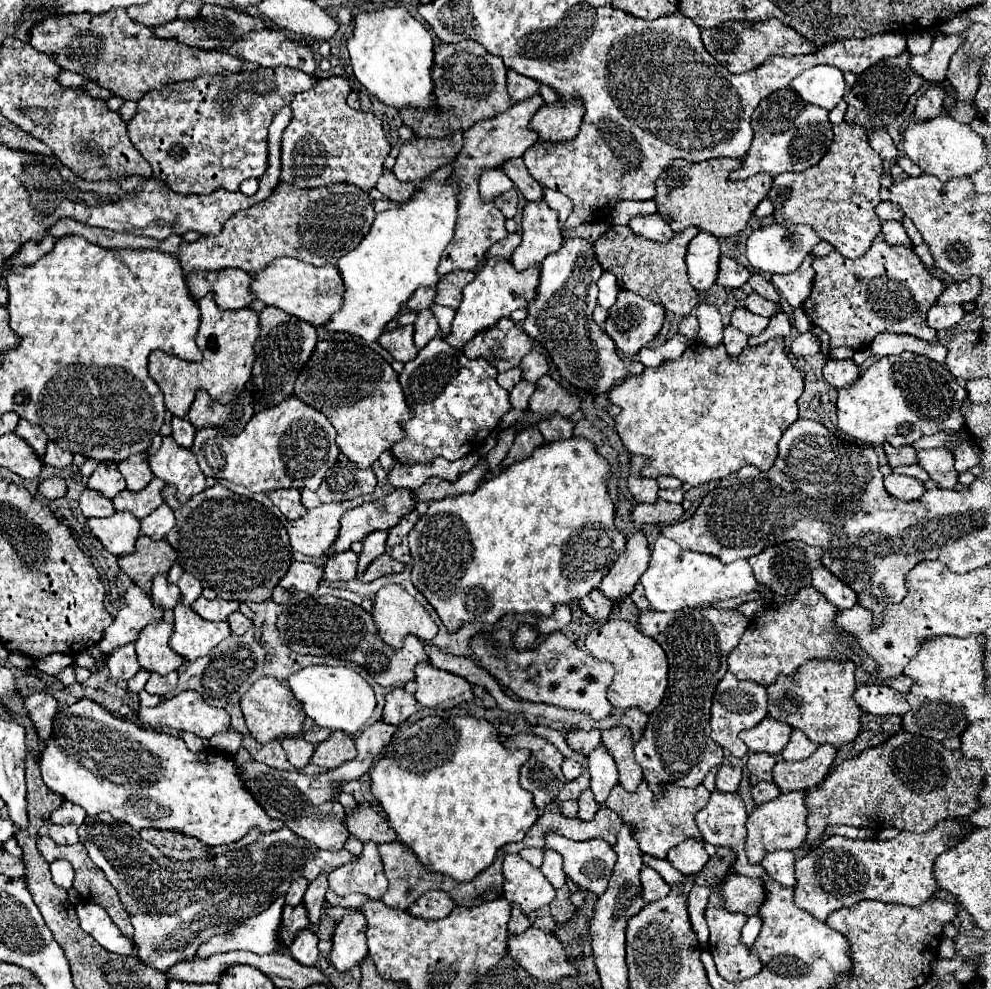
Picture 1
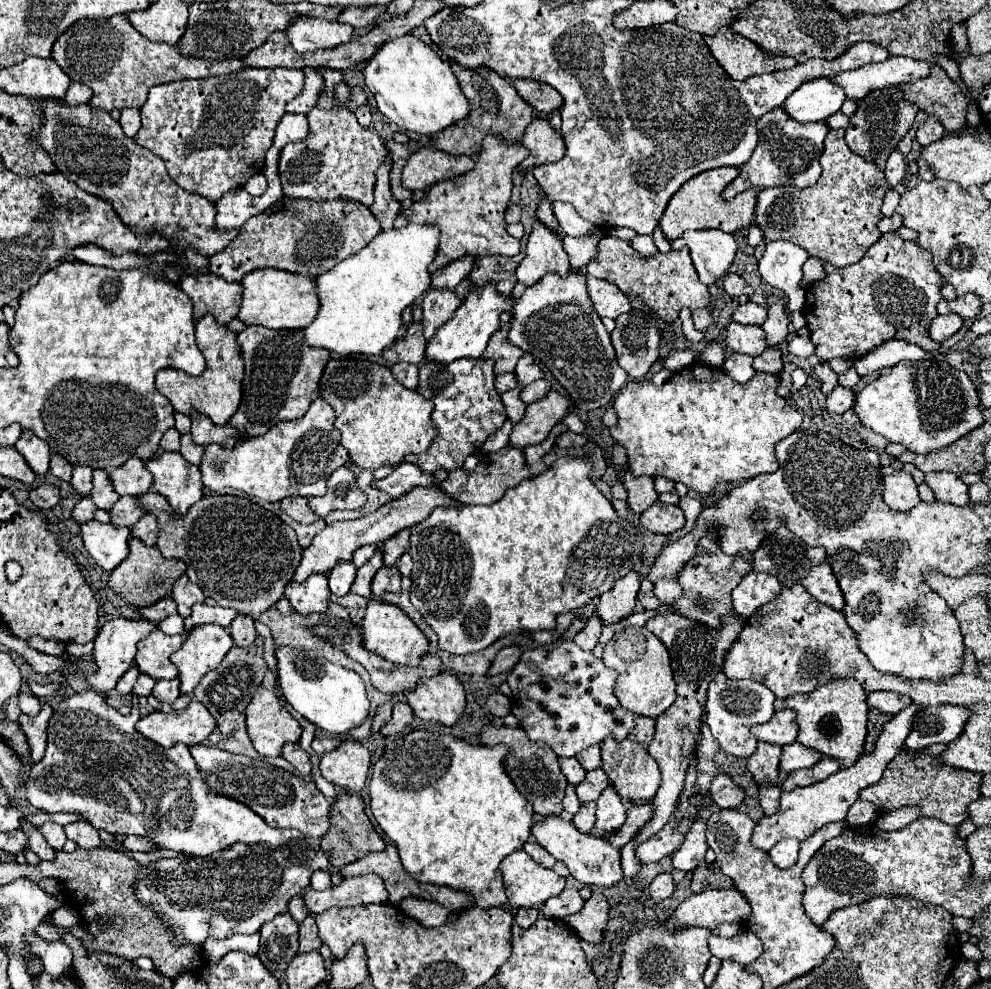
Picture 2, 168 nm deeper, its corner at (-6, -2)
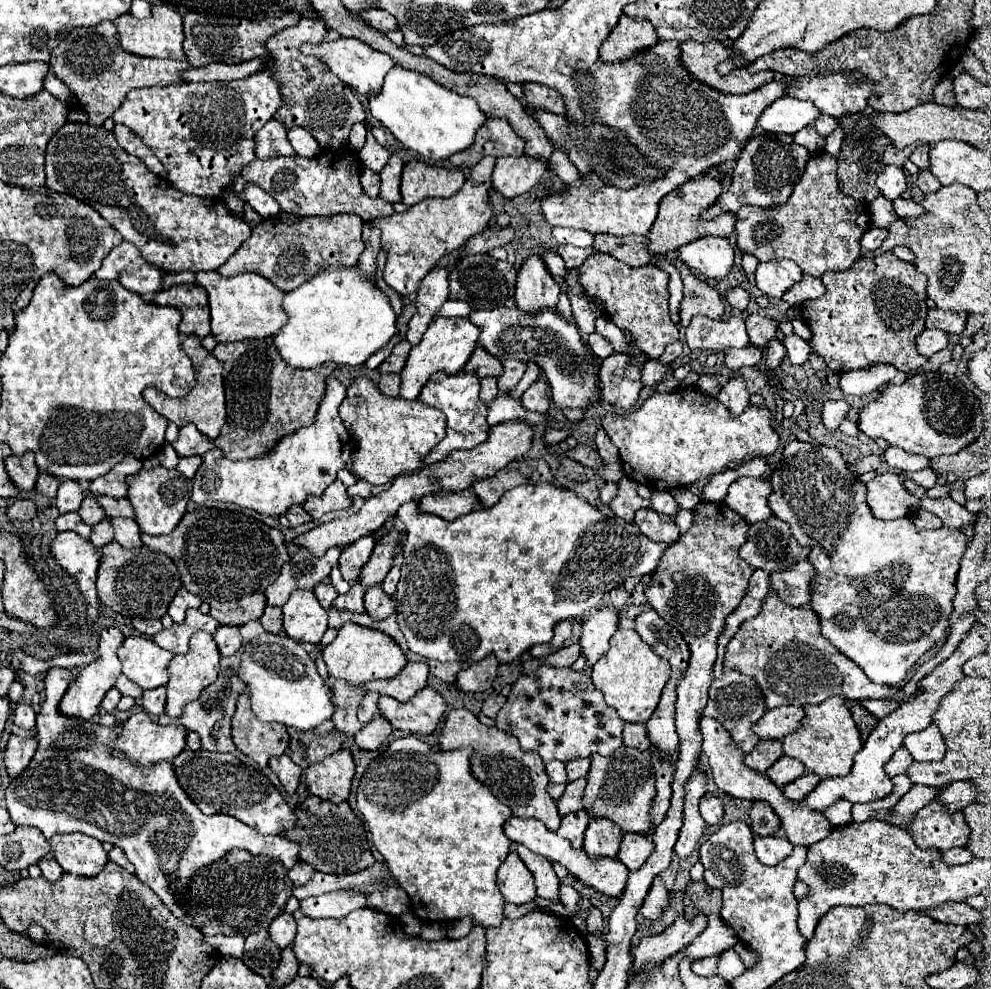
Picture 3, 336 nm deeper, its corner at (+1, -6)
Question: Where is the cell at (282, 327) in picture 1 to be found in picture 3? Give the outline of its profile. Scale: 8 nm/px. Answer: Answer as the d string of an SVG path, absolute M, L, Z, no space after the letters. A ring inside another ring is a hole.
M249 339L237 343L219 343L211 351L225 363L225 397L227 397L227 427L215 439L229 459L261 457L283 435L313 423L319 401L325 391L325 379L337 365L325 363L317 369L289 369L271 339Z

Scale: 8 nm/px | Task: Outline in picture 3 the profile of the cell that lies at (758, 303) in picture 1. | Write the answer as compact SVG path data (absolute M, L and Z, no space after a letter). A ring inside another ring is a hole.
M693 317L687 327L687 345L689 349L705 349L705 351L723 351L727 347L745 347L749 343L749 335L745 329L745 321L741 317L731 319L709 319L709 317Z

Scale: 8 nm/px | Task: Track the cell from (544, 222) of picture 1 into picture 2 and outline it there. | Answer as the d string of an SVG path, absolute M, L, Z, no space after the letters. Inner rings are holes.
M538 221L528 239L526 257L516 269L518 283L530 287L536 285L548 273L564 277L568 275L568 271L568 255L562 249L562 239L556 237L556 233L544 229L544 225Z

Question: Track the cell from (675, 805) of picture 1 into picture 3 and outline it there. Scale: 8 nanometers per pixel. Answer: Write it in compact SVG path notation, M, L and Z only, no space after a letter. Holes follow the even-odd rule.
M625 833L621 841L621 849L617 853L617 859L627 865L629 871L637 871L653 853L653 839L641 837L637 833Z

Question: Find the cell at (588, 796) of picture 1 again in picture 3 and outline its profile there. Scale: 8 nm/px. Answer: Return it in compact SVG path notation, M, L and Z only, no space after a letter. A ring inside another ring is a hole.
M585 809L575 811L575 813L569 813L569 815L563 817L561 827L557 829L557 835L569 839L573 843L573 847L581 847L583 845L583 833L587 829L587 823L589 823L589 815L585 813Z

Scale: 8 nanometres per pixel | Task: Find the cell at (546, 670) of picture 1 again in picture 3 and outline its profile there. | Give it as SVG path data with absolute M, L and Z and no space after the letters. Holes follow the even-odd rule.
M541 665L539 669L531 673L523 673L517 683L511 687L511 693L495 717L495 727L501 731L507 731L515 735L525 751L535 751L541 755L545 763L557 759L557 761L573 761L579 757L591 757L593 753L599 755L611 755L617 747L623 745L623 721L621 717L605 705L601 691L593 685L589 671L575 671L573 667L551 667Z

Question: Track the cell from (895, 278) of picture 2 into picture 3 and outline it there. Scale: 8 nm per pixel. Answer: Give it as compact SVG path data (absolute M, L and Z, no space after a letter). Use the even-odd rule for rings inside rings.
M895 253L859 257L845 273L825 273L821 277L827 293L801 305L801 319L811 329L811 351L817 353L831 371L845 373L871 363L891 363L899 371L913 371L927 363L915 347L917 335L925 329L925 289L927 277L917 273L913 263L901 261Z

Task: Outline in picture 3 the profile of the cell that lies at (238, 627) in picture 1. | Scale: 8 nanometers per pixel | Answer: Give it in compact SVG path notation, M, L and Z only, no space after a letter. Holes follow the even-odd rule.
M221 625L221 627L215 631L213 637L215 637L217 645L219 645L221 655L235 655L235 653L241 649L241 643L243 643L243 637L241 637L239 627Z

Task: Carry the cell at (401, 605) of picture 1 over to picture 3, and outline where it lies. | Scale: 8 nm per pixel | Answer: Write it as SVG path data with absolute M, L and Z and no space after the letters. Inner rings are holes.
M351 621L345 623L339 629L333 643L329 643L323 649L323 661L327 663L327 671L331 677L347 679L353 685L363 685L371 679L397 677L397 673L401 673L401 669L407 665L407 657L401 651L401 647L395 643L393 637L389 637L383 631L363 627L363 625L357 625Z

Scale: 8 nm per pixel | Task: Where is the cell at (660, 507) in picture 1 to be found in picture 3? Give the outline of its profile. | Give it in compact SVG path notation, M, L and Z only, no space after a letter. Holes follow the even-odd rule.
M639 509L635 513L635 523L641 529L643 535L647 535L653 541L673 543L679 537L679 529L673 523L671 517L665 517L653 509Z

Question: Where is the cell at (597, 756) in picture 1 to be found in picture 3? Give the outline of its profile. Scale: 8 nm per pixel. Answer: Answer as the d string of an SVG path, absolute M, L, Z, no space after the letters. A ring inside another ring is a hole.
M591 817L589 827L585 831L583 849L589 857L615 857L619 843L621 843L623 831L613 825L613 821L605 821L605 817Z

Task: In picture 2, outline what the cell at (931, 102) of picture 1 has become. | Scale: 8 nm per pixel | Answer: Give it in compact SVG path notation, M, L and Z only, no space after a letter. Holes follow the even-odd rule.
M926 121L926 123L918 129L916 139L918 139L920 147L926 147L926 145L930 145L930 143L934 143L934 141L940 141L944 135L946 135L946 129L944 129L938 121Z

